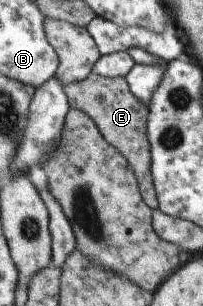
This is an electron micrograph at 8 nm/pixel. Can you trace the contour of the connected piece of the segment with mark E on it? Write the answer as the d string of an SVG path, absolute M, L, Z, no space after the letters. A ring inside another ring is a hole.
M90 72L88 78L66 84L63 92L73 110L85 113L97 127L100 135L127 161L136 178L143 202L151 209L157 208L157 199L150 173L150 145L145 136L147 109L131 93L126 80L104 77Z

